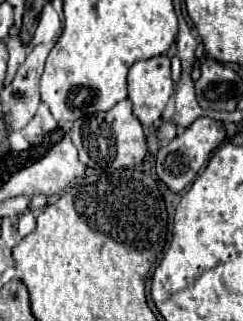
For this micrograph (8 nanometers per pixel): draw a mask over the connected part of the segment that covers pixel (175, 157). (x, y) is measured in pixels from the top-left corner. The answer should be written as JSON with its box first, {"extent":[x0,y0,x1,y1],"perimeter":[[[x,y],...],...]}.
{"extent":[155,117,225,192],"perimeter":[[[208,117],[197,118],[181,134],[177,134],[169,144],[159,148],[157,164],[155,164],[155,172],[157,172],[159,180],[165,182],[171,192],[183,192],[195,180],[195,176],[199,174],[203,164],[207,164],[209,154],[223,140],[225,140],[225,128],[223,128],[223,124],[219,120],[213,120],[213,118]]]}

